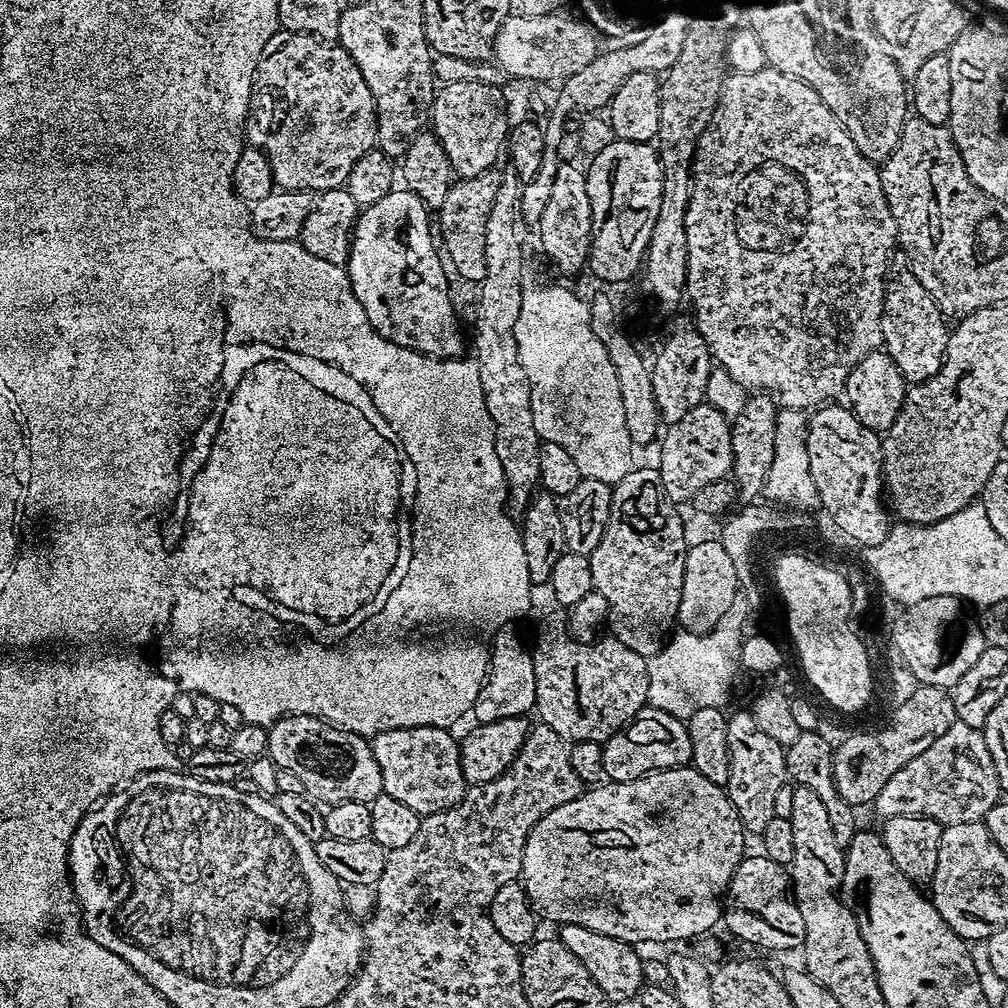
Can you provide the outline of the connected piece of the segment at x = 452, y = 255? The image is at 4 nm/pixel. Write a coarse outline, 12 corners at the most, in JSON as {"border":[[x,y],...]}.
{"border":[[499,171],[453,179],[438,209],[451,271],[486,278]]}

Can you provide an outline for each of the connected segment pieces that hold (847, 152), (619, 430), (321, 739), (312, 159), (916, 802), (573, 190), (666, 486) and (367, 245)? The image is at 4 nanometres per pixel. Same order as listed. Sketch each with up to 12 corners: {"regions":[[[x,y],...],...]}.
{"regions":[[[725,79],[686,300],[815,410],[884,343],[879,167],[806,82]],[[522,268],[514,335],[541,441],[615,486],[636,461],[589,303]],[[282,716],[267,756],[321,805],[383,793],[372,745],[321,716]],[[278,30],[244,134],[273,185],[344,187],[376,103],[331,39]],[[956,720],[882,786],[880,818],[983,821],[1001,800],[983,731]],[[561,163],[538,225],[564,276],[584,272],[591,204],[583,171]],[[707,402],[667,425],[658,483],[691,502],[732,471],[730,420]],[[387,192],[357,215],[346,271],[378,335],[466,348],[428,205]]]}

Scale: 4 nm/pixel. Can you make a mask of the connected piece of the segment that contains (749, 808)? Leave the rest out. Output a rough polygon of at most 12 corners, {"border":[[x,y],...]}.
{"border":[[751,711],[728,716],[728,801],[745,833],[774,818],[785,745]]}

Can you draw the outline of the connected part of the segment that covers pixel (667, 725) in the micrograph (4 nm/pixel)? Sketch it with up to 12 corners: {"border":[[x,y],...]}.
{"border":[[645,706],[603,741],[604,774],[630,782],[692,759],[687,723]]}

